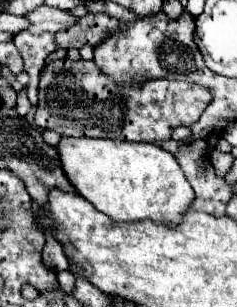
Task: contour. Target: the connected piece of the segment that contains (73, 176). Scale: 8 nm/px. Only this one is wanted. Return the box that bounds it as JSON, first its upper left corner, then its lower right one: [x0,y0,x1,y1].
[57,138,195,224]

